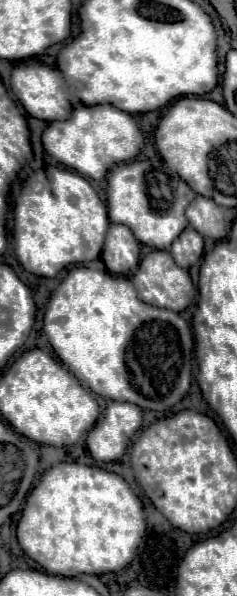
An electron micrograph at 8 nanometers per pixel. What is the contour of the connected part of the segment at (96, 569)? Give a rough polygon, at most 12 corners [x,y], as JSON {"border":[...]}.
{"border":[[52,466],[16,536],[46,572],[126,568],[146,530],[122,476]]}

